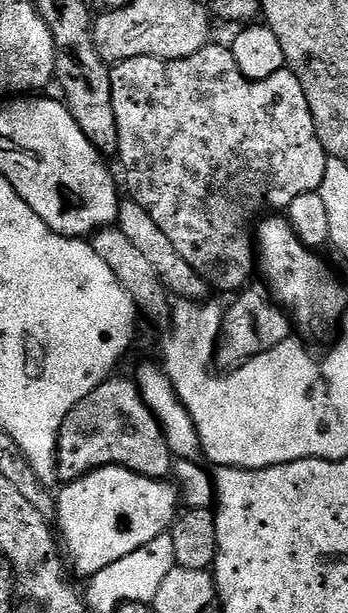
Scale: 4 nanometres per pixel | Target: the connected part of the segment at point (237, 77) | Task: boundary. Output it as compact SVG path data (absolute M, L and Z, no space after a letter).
M211 42L199 54L191 54L191 58L182 60L160 60L159 58L131 58L122 64L112 65L111 98L115 110L115 122L119 130L119 146L117 156L125 167L125 184L129 187L128 195L151 218L155 218L159 230L171 238L175 250L191 262L191 266L209 285L210 289L221 292L233 292L244 289L249 283L249 274L255 270L255 225L262 219L263 213L273 214L278 210L288 210L291 202L299 198L299 194L311 194L320 189L323 182L323 170L327 153L323 142L319 142L319 134L315 130L315 122L311 118L311 110L307 106L307 94L303 94L303 86L299 86L299 78L288 70L271 74L266 80L249 80L235 66L235 58L228 47Z

